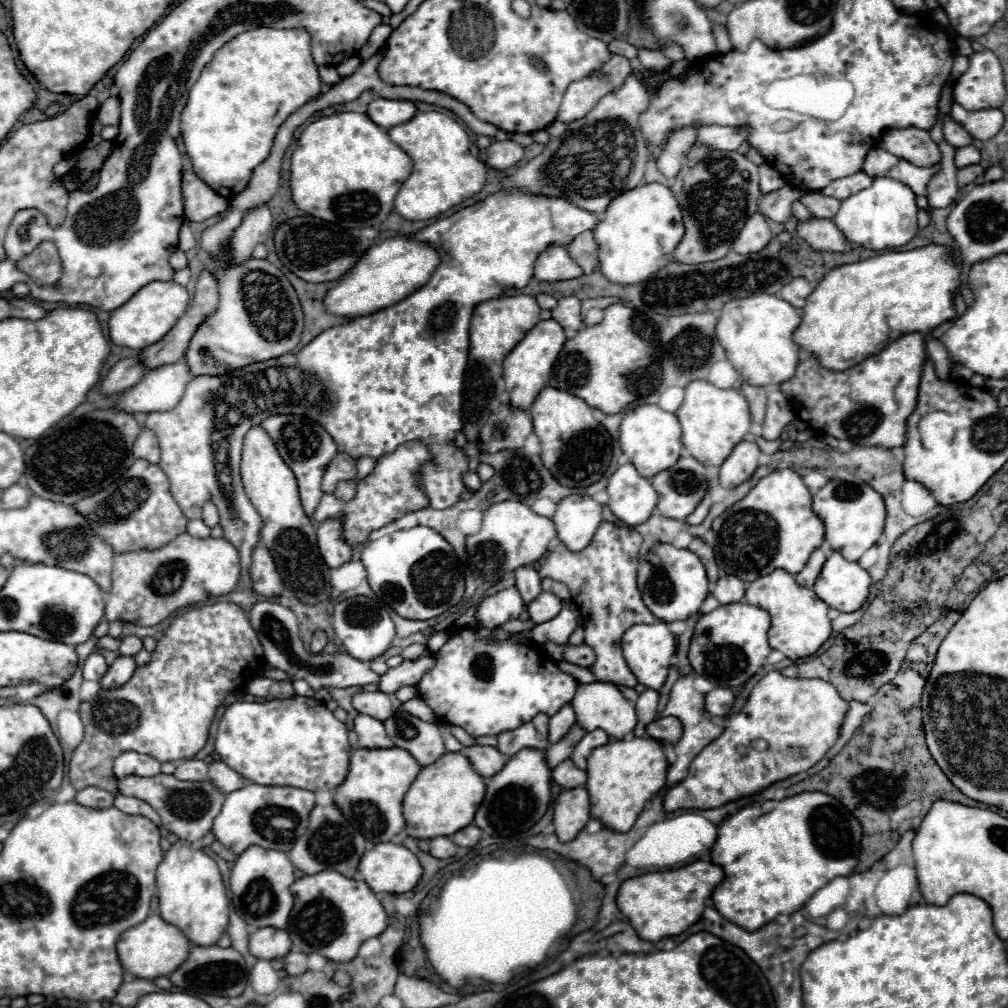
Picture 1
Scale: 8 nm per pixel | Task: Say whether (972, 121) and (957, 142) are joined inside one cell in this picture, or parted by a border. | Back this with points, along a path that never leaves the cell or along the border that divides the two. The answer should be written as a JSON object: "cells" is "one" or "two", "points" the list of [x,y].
{"cells":"two","points":[[948,111],[950,113],[950,116],[956,122],[958,122],[958,124],[961,124],[972,135],[973,139]]}

